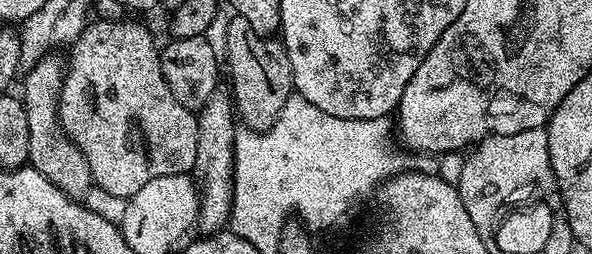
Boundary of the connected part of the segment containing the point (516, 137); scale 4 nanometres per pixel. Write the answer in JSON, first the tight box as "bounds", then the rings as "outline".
{"bounds":[458,128,547,235],"outline":[[[531,128],[509,136],[488,136],[467,153],[458,187],[462,202],[466,206],[466,214],[470,214],[470,222],[474,222],[479,235],[483,234],[484,230],[488,230],[490,202],[498,202],[500,200],[498,196],[502,196],[506,188],[512,188],[524,176],[532,176],[530,166],[546,164],[544,147],[547,144],[547,131],[544,128]]]}

